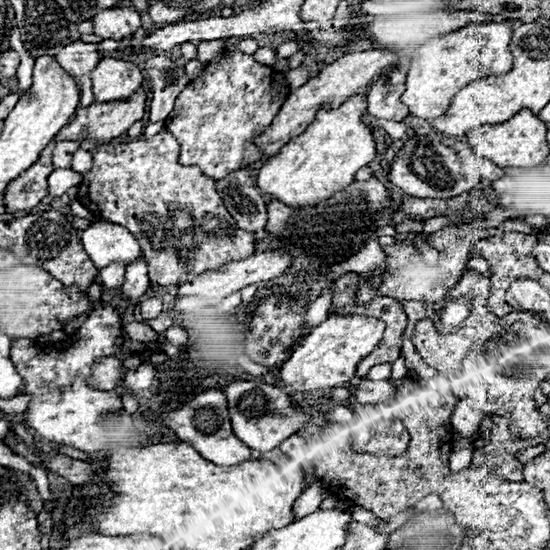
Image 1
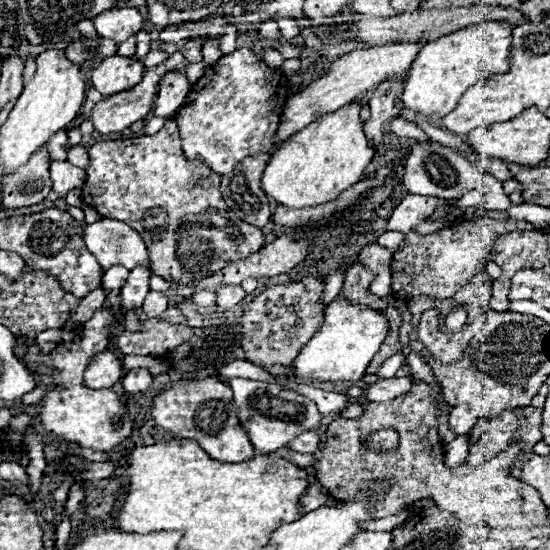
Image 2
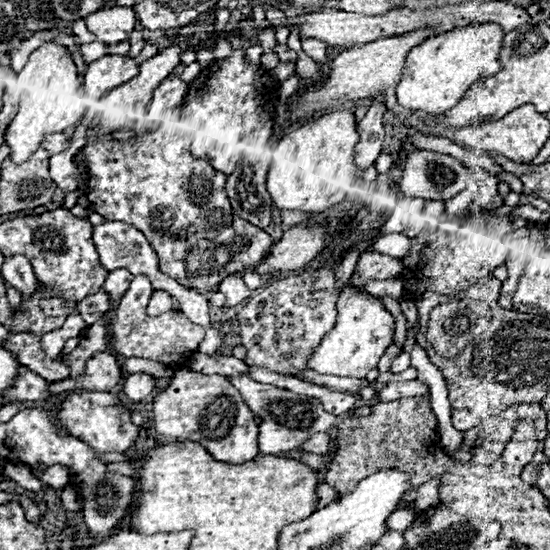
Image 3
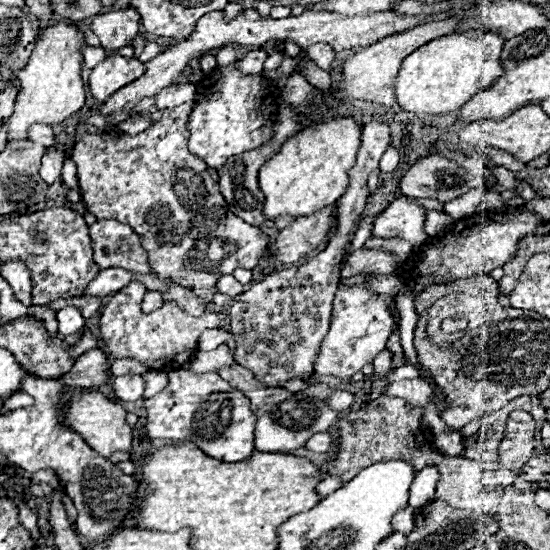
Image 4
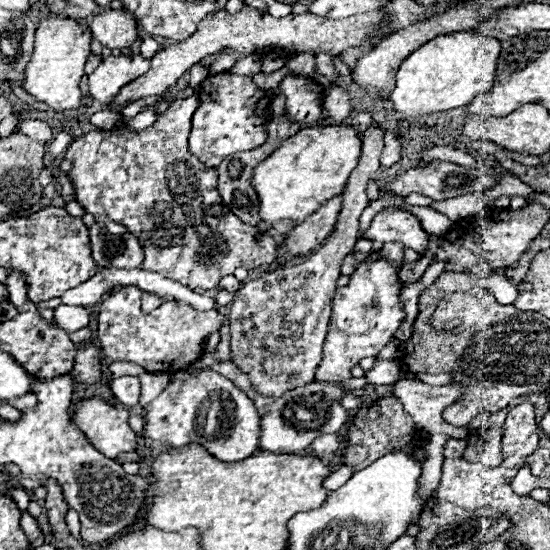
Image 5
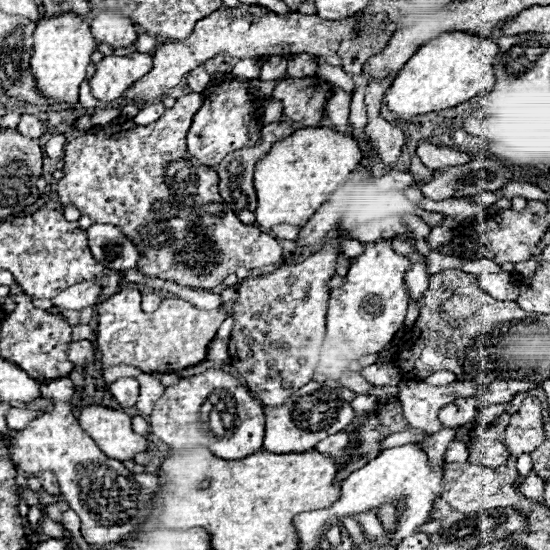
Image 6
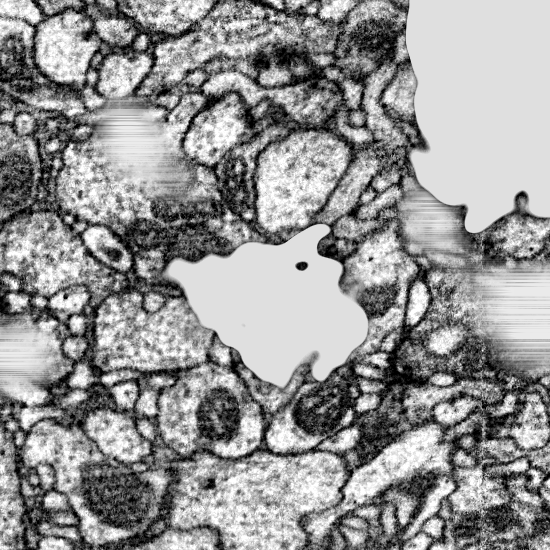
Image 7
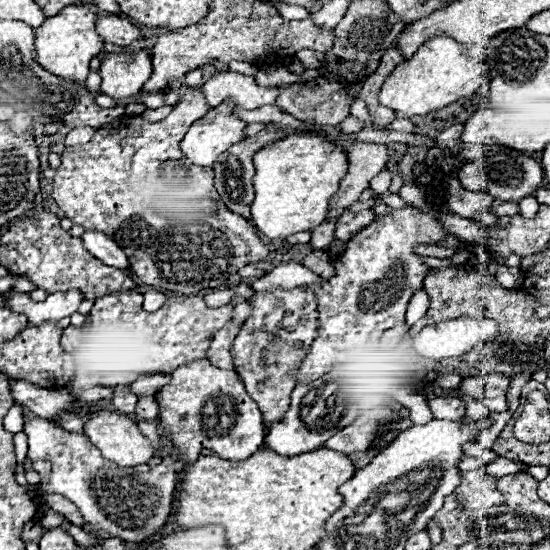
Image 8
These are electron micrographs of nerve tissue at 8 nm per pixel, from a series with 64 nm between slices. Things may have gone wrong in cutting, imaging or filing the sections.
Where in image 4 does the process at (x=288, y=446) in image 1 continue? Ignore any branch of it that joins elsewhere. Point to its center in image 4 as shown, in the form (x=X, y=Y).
(x=322, y=443)

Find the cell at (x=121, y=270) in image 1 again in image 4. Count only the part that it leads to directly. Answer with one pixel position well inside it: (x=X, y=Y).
(x=109, y=281)

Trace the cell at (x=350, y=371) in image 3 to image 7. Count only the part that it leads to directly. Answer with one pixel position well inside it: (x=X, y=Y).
(x=370, y=302)

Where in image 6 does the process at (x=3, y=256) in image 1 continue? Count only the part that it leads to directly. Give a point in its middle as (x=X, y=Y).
(x=37, y=341)

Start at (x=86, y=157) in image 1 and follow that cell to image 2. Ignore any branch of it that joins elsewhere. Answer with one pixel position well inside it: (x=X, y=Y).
(x=78, y=156)

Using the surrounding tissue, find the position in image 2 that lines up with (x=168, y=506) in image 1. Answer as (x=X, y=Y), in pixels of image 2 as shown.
(x=172, y=504)

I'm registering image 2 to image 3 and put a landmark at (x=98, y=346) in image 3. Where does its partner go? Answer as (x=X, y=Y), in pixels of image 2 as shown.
(x=93, y=344)

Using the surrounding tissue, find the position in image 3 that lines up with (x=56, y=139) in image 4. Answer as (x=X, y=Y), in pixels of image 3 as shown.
(x=61, y=141)

